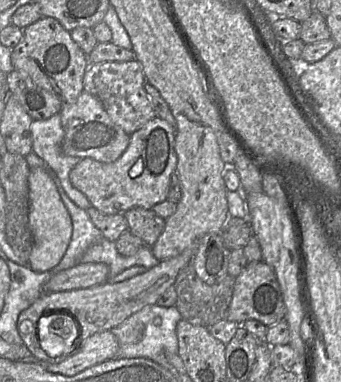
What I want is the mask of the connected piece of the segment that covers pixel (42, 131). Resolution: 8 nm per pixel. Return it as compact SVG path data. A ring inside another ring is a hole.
M60 113L47 120L33 120L31 124L32 150L54 170L60 183L72 202L83 210L91 204L87 198L77 190L69 179L69 173L81 158L65 155L62 151L64 130Z

